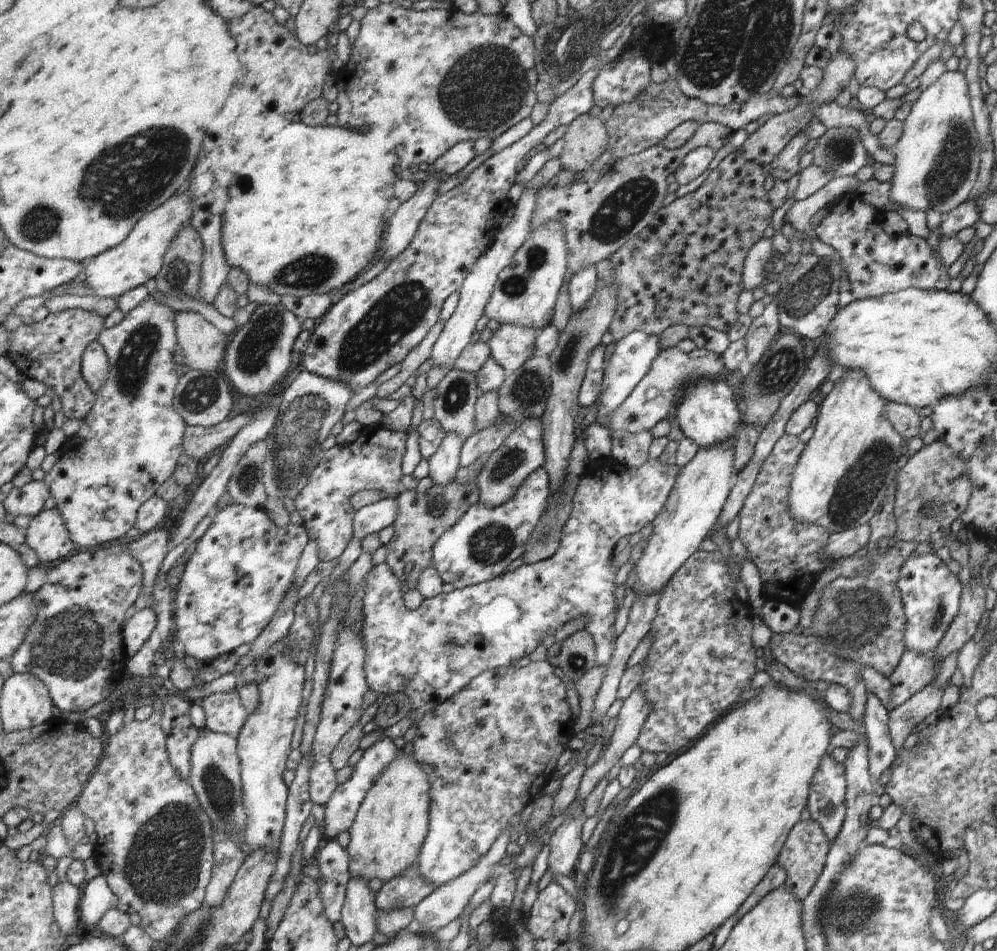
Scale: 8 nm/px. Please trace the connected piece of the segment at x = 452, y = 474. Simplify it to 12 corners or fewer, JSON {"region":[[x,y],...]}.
{"region":[[447,434],[429,460],[435,486],[455,482],[461,468],[461,436]]}

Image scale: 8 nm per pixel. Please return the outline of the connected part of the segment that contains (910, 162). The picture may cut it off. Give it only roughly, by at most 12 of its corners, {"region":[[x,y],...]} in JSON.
{"region":[[963,72],[915,100],[891,200],[943,216],[979,176]]}

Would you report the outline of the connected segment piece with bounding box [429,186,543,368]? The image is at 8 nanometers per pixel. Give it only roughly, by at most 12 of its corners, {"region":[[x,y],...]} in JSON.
{"region":[[525,186],[515,216],[481,254],[433,344],[451,366],[485,322],[501,272],[533,232],[543,188]]}

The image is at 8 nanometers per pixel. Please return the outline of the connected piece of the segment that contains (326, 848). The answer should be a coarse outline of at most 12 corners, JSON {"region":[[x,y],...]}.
{"region":[[323,840],[317,864],[329,920],[343,922],[351,854]]}

